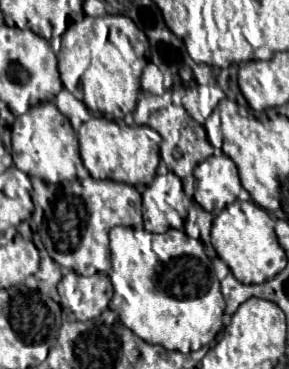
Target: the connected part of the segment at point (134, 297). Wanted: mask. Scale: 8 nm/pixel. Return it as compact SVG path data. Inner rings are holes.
M116 226L110 231L110 253L113 297L109 307L118 313L120 321L134 331L140 339L152 345L162 345L168 351L198 351L216 339L222 329L224 297L220 293L220 281L214 275L212 263L204 253L198 239L190 239L183 230L170 229L168 233L154 234L135 227Z

